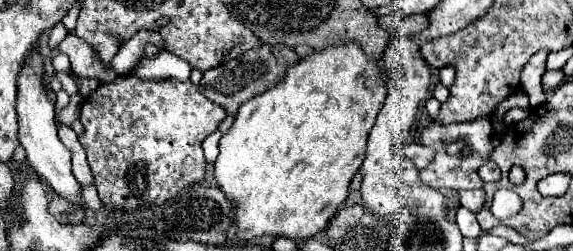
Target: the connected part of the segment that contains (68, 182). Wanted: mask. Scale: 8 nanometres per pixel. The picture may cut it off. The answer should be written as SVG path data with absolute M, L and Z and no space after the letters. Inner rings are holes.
M33 52L29 60L25 62L21 76L17 80L17 114L19 114L19 142L27 152L27 162L29 166L39 174L39 178L47 180L47 184L67 202L75 206L85 206L83 200L83 186L77 182L77 178L71 172L71 152L63 146L63 142L57 136L57 126L55 126L55 112L53 112L53 102L45 96L45 86L43 86L43 58Z

